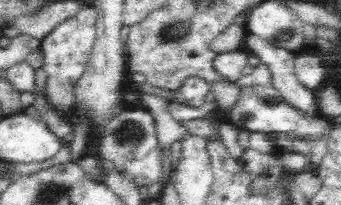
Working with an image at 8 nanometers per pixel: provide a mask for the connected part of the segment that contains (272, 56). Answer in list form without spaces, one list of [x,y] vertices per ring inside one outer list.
[[[251,33],[247,34],[243,48],[258,55],[270,67],[271,84],[292,108],[308,118],[320,115],[316,92],[302,86],[296,78],[293,60],[298,53],[277,47]]]

